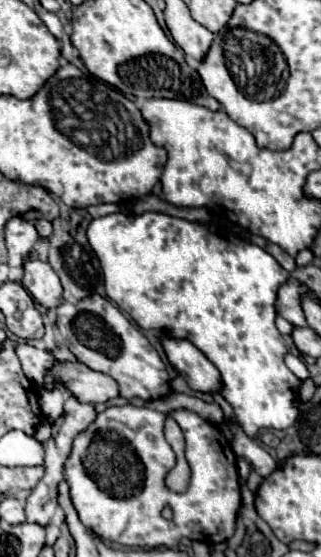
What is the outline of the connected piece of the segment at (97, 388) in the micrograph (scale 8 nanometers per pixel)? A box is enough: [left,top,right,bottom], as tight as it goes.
[43,361,119,405]

